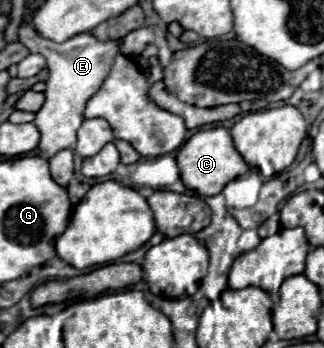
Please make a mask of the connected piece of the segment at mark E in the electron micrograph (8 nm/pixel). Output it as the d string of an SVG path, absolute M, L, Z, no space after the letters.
M21 25L19 31L19 41L31 51L39 53L47 59L49 67L49 79L47 79L47 89L45 89L45 103L35 115L35 127L41 133L39 141L39 151L45 153L47 157L53 157L61 149L73 149L75 145L75 133L83 123L83 109L87 99L101 87L117 51L119 41L97 41L89 33L75 35L63 43L55 43L49 39L41 39L37 31L33 31L31 25Z

